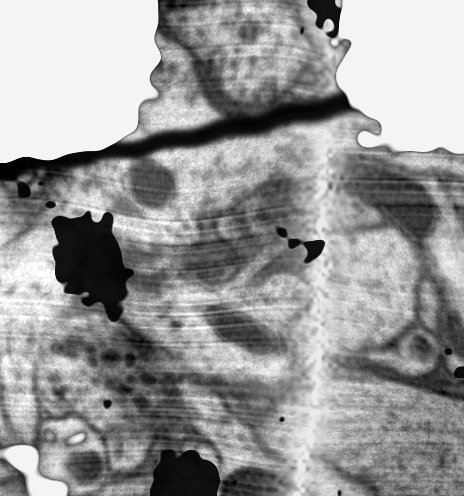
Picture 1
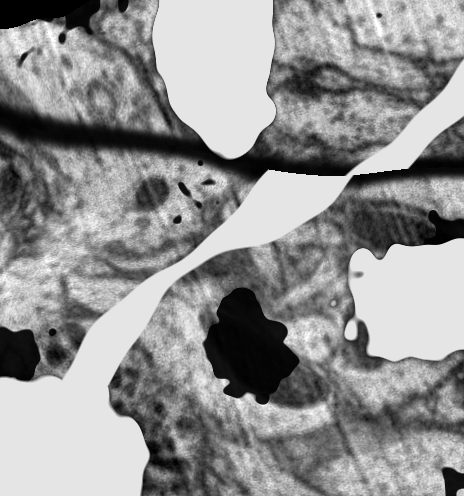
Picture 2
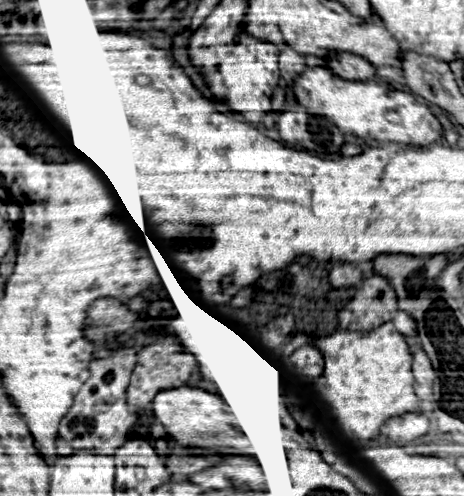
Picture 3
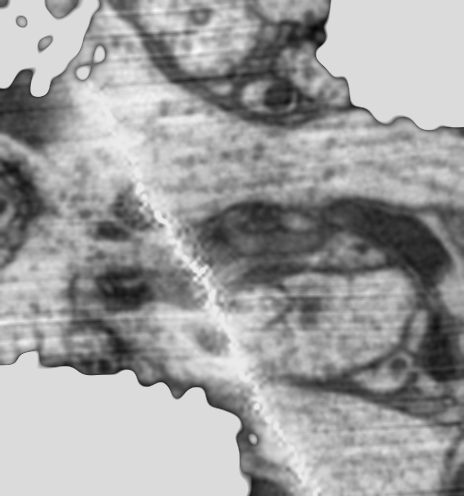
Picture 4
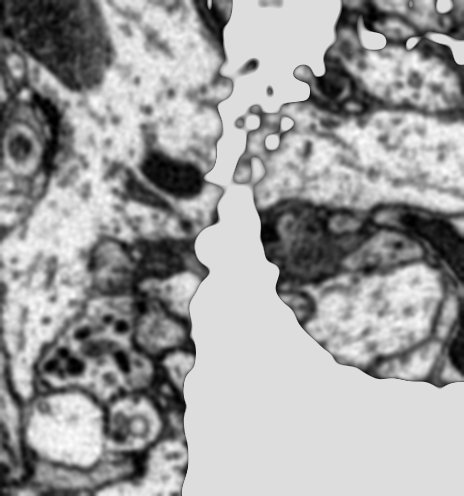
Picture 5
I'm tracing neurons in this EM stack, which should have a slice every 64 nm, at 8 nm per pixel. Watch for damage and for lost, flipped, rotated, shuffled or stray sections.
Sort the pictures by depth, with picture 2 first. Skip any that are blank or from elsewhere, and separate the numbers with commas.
2, 1, 4, 5, 3

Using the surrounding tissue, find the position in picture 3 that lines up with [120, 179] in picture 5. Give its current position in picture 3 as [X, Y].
[107, 230]

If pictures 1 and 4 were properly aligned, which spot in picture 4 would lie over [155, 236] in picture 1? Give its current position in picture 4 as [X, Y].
[138, 253]

